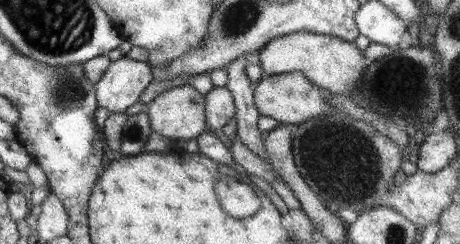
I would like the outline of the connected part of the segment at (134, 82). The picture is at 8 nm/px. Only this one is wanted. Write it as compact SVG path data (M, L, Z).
M127 56L113 61L99 82L95 83L96 98L101 108L111 113L125 113L139 101L141 92L153 80L152 66Z

